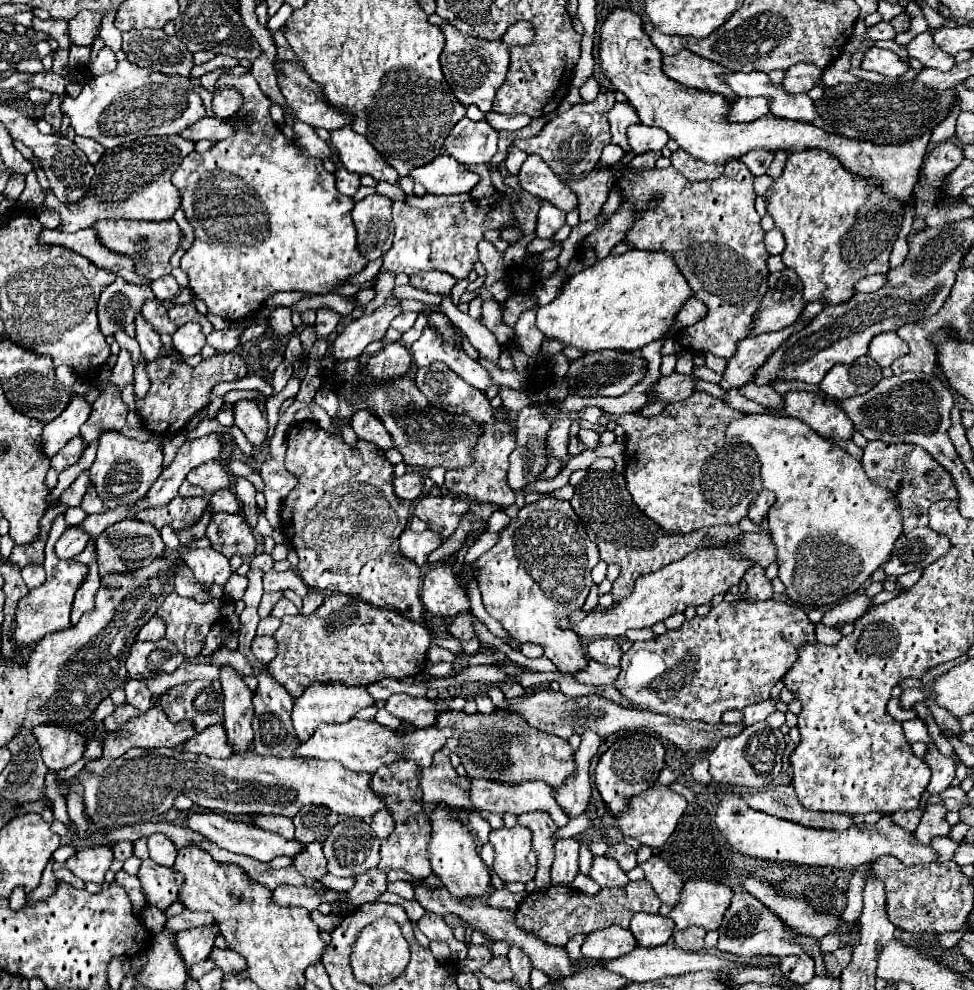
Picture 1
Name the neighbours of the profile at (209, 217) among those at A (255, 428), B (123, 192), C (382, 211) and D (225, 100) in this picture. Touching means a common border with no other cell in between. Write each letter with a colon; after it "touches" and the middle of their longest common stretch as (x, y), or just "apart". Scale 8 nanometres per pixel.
A: apart
B: touches (172, 175)
C: touches (355, 233)
D: touches (238, 91)

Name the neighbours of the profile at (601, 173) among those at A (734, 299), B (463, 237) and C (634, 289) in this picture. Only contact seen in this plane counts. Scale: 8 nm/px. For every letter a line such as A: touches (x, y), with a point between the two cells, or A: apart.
A: touches (611, 174)
B: apart
C: apart

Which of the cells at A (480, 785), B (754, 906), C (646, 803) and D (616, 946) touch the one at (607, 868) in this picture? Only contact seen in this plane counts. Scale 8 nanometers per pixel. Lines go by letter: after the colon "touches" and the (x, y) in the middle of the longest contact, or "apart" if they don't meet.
A: apart
B: apart
C: apart
D: apart

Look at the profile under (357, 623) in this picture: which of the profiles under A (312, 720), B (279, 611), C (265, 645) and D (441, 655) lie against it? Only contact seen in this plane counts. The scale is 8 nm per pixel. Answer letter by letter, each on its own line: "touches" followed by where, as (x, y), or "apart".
A: touches (329, 682)
B: touches (290, 615)
C: touches (276, 650)
D: touches (426, 654)

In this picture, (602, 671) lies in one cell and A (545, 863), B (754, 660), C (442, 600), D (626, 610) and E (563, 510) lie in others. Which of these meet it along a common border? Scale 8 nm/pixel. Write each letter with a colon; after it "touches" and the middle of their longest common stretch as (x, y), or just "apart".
A: apart
B: touches (616, 676)
C: apart
D: apart
E: touches (583, 669)

